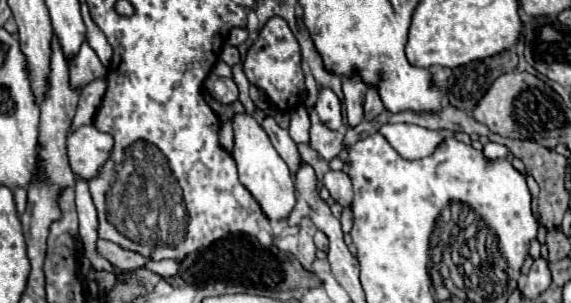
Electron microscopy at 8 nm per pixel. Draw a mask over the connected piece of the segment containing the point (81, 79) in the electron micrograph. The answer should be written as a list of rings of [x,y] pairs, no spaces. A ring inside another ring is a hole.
[[[83,43],[81,49],[69,59],[69,83],[71,89],[83,89],[85,85],[89,85],[91,81],[105,77],[107,69],[101,69],[101,61],[97,57],[97,53]]]

